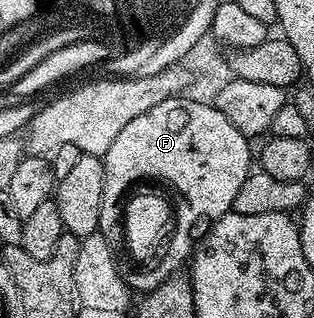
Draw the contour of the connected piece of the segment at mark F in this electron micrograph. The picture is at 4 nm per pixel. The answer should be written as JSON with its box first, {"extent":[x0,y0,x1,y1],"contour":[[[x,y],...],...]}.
{"extent":[99,96,251,252],"contour":[[[186,96],[168,98],[155,108],[147,108],[119,136],[115,136],[115,144],[111,144],[109,151],[104,154],[105,179],[103,180],[103,208],[99,208],[99,232],[107,240],[107,244],[114,252],[120,252],[123,248],[123,239],[121,239],[121,230],[123,220],[121,220],[121,194],[127,193],[130,186],[137,185],[147,176],[156,176],[161,174],[161,178],[169,178],[169,182],[177,182],[181,186],[181,226],[189,230],[189,222],[200,223],[204,218],[216,220],[234,209],[237,197],[239,196],[239,187],[243,180],[251,173],[249,166],[249,146],[250,139],[246,138],[223,112],[217,110],[216,105],[207,103],[193,103]]]}

